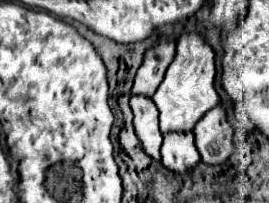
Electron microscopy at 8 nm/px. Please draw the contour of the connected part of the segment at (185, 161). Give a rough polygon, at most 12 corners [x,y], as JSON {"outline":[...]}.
{"outline":[[165,135],[165,169],[187,173],[199,165],[199,151],[189,135]]}

